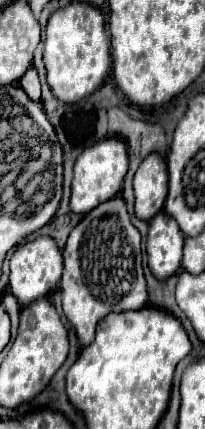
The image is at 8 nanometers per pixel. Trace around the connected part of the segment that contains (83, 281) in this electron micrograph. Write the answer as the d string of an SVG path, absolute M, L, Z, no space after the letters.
M122 197L98 205L70 231L64 247L64 275L60 287L64 315L74 325L80 345L92 343L96 325L104 315L142 309L146 305L148 295L142 271L140 233L130 223Z

